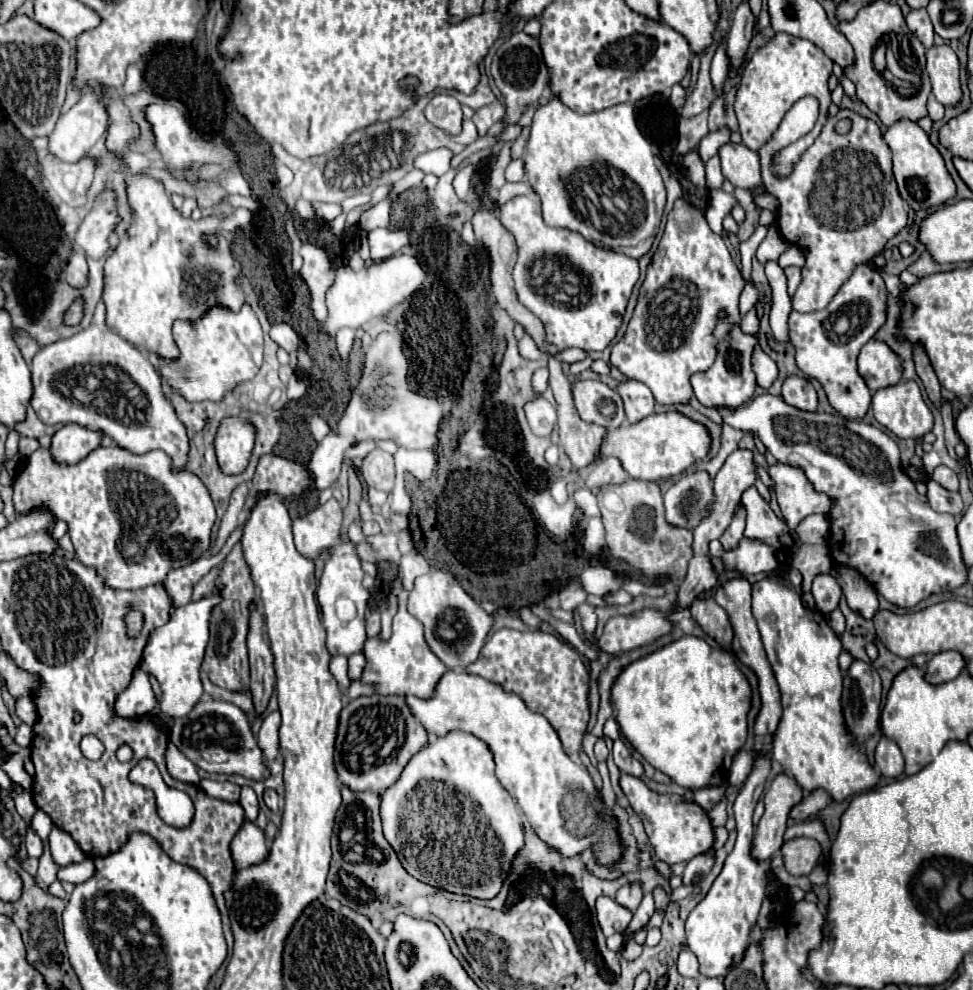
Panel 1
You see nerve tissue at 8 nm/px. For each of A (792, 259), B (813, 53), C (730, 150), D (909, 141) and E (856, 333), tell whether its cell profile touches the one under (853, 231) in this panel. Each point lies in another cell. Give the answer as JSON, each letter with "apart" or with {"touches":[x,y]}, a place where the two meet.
{"A":{"touches":[803,253]},"B":{"touches":[796,139]},"C":{"touches":[759,167]},"D":{"touches":[893,172]},"E":{"touches":[835,292]}}

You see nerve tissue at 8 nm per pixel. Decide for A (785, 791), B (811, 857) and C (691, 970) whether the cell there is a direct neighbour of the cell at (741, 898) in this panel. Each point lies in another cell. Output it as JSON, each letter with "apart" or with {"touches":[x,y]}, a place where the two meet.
{"A":{"touches":[750,848]},"B":"apart","C":{"touches":[696,958]}}

